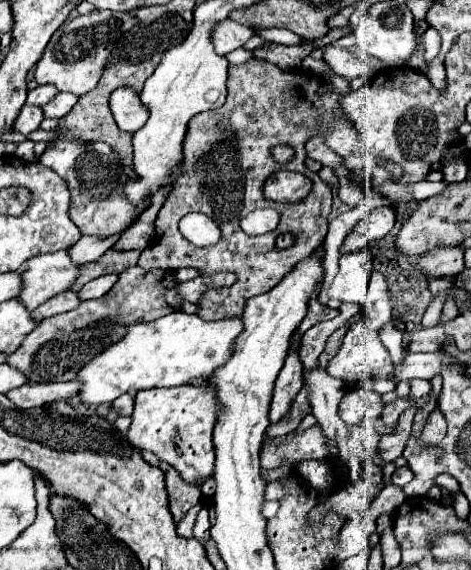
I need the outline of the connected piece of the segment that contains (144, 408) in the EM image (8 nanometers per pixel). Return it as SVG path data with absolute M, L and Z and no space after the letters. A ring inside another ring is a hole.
M177 386L177 388L151 388L135 396L135 412L129 428L129 442L141 450L155 452L161 460L179 470L185 482L203 484L213 474L215 448L213 424L217 418L217 402L209 386Z

